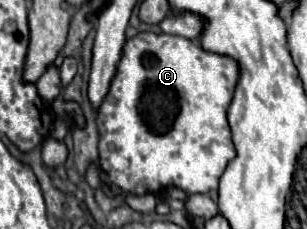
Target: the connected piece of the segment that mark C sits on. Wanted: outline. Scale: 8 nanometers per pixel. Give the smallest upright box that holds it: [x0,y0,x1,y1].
[97,32,239,194]

